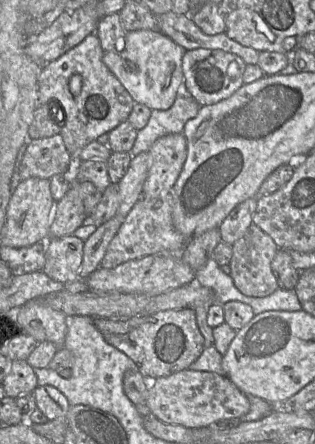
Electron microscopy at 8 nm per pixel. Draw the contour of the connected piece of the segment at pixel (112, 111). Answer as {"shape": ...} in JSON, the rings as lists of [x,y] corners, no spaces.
{"shape":[[[93,33],[86,36],[78,45],[62,54],[56,60],[41,64],[41,72],[38,78],[38,105],[55,104],[52,107],[60,106],[63,109],[64,125],[60,134],[72,157],[78,157],[78,153],[86,145],[128,120],[135,104],[129,92],[104,63],[104,52],[98,36]]]}

